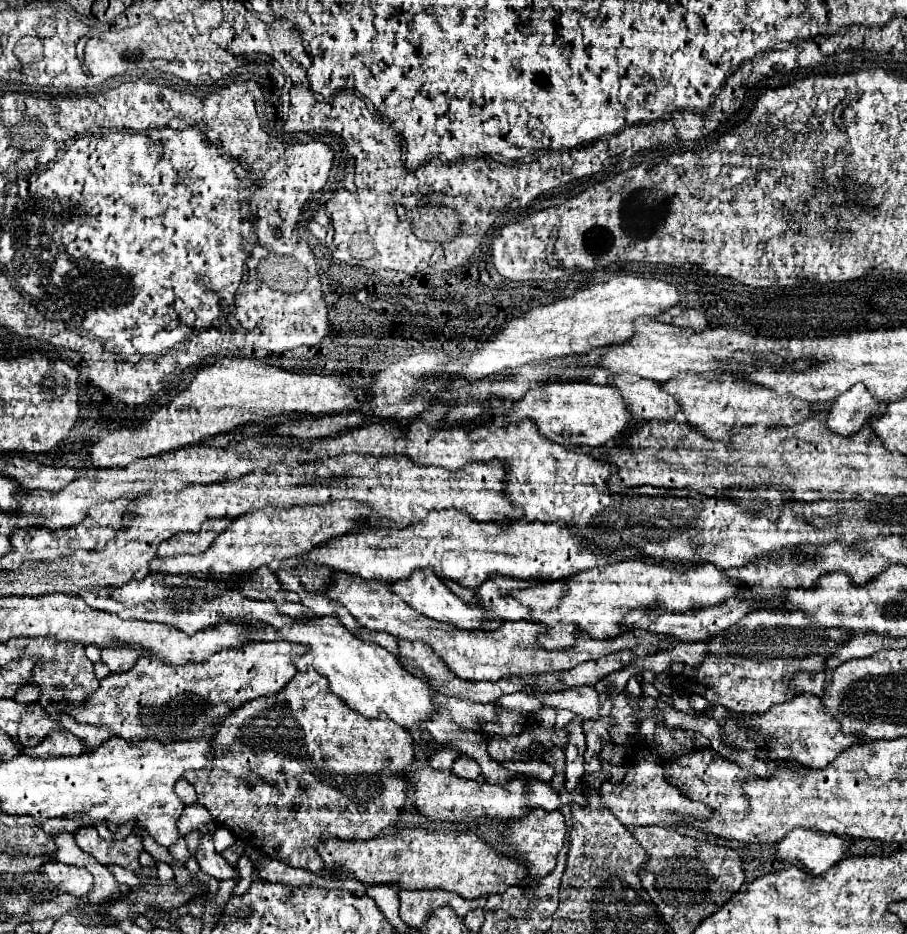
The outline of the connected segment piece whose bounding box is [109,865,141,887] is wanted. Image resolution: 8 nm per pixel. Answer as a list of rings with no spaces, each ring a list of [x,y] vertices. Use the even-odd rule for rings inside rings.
[[[109,865],[109,871],[113,873],[113,877],[115,877],[115,881],[119,885],[131,885],[131,887],[135,887],[135,885],[141,883],[141,879],[135,873],[131,873],[131,871],[127,871],[127,869],[119,867],[119,865]]]

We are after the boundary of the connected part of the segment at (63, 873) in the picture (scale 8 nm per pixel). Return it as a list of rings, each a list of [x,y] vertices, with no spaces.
[[[49,861],[43,865],[43,871],[49,875],[51,883],[73,897],[85,897],[93,887],[93,875],[87,869],[71,867],[59,861]]]

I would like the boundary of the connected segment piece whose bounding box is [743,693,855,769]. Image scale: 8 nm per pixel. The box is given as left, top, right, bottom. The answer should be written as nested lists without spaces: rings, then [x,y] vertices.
[[[803,693],[787,703],[773,705],[763,715],[743,715],[751,725],[765,731],[767,737],[771,737],[771,745],[763,749],[763,755],[759,757],[771,757],[771,759],[793,759],[801,765],[823,769],[827,767],[841,751],[851,747],[855,741],[851,737],[845,737],[839,729],[837,721],[825,713],[823,703],[819,697]]]

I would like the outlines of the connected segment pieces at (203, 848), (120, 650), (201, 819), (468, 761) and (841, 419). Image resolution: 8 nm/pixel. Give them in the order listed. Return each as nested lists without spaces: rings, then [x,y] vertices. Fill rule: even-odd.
[[[211,833],[201,835],[201,843],[195,851],[195,859],[197,859],[201,871],[205,871],[207,875],[213,875],[219,881],[225,881],[225,879],[231,879],[237,875],[237,869],[233,869],[229,863],[225,863],[225,859],[215,851]]]
[[[113,643],[113,647],[101,649],[101,661],[113,671],[113,673],[125,673],[131,669],[139,657],[143,657],[147,651],[141,647],[131,647],[131,645],[121,645]]]
[[[193,803],[193,805],[187,805],[183,815],[179,817],[177,821],[177,829],[179,829],[179,837],[185,837],[187,833],[195,831],[195,829],[205,829],[207,823],[211,823],[213,817],[209,815],[209,811],[199,805],[199,803]]]
[[[461,755],[455,763],[453,763],[453,773],[463,777],[463,779],[475,779],[479,783],[485,781],[485,775],[481,771],[481,767],[477,765],[475,759],[471,759],[469,755]]]
[[[853,385],[833,401],[827,427],[841,437],[853,437],[859,429],[869,425],[871,417],[877,415],[877,405],[879,401],[875,401],[863,385]]]

